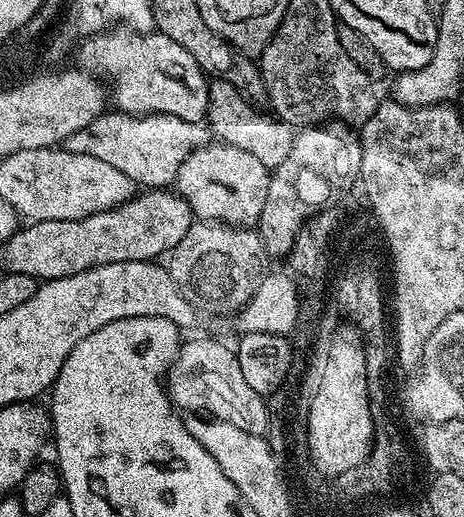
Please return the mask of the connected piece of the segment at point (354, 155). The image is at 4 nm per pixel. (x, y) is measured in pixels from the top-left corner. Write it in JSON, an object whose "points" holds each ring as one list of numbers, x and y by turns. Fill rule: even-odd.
{"points":[[330,121,325,125,301,128,295,134,294,144,288,157,284,157,284,161,280,161,280,165,270,172,270,184,268,193,264,197,264,209,256,224,258,236,262,238,264,249,271,260,278,259,281,255,282,258,289,256,302,224,319,211,331,206,330,202,334,199,334,191,346,191,353,183,355,186,359,182,362,174,361,160,362,141,359,132,345,123]]}

